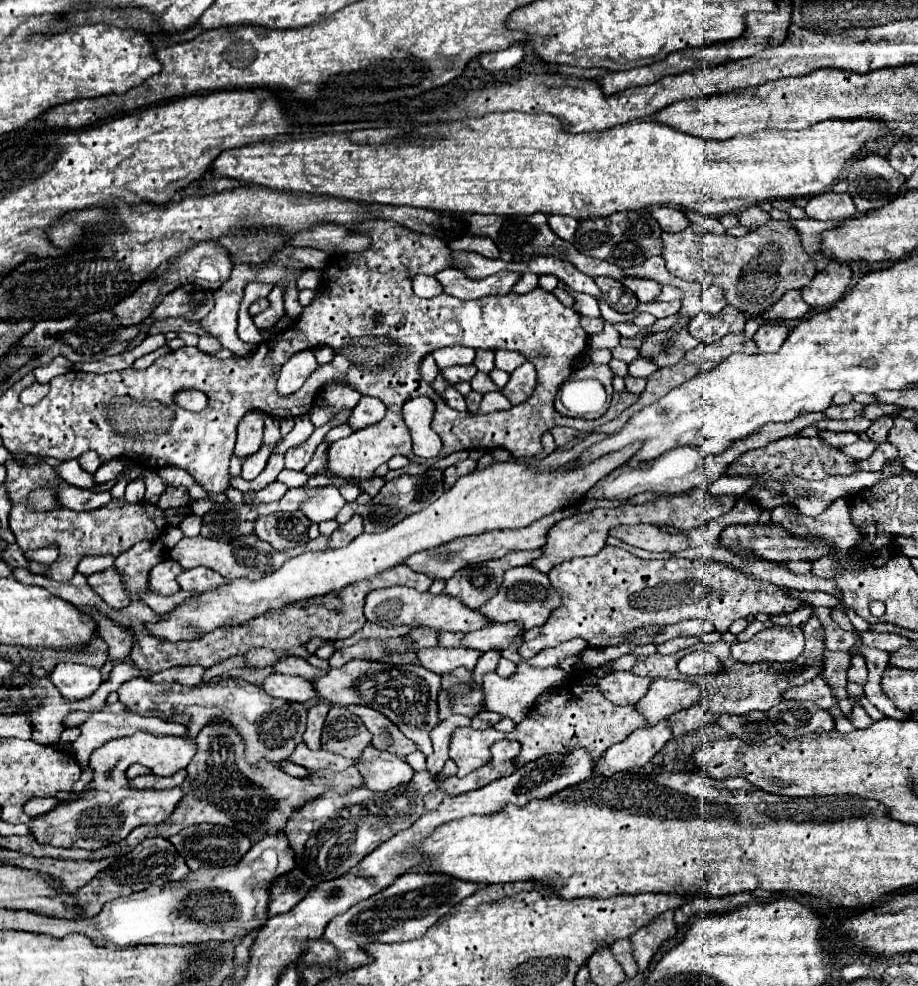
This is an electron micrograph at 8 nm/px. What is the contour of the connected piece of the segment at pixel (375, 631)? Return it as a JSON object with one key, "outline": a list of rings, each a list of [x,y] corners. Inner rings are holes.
{"outline":[[[366,622],[362,630],[358,630],[354,636],[346,638],[346,640],[338,640],[338,642],[332,642],[336,648],[344,648],[344,646],[352,646],[360,640],[366,640],[366,638],[392,638],[392,636],[406,636],[410,632],[410,628],[382,628],[378,624],[370,624]]]}

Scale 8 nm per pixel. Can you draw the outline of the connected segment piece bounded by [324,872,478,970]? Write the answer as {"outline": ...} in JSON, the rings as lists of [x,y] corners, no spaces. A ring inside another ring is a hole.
{"outline":[[[408,872],[396,878],[396,882],[382,892],[374,894],[372,898],[366,898],[352,906],[346,914],[336,916],[328,922],[324,938],[330,940],[338,954],[340,964],[338,970],[350,970],[358,968],[362,964],[368,964],[368,954],[360,948],[360,944],[368,942],[404,942],[412,938],[420,938],[438,918],[446,916],[452,906],[456,906],[460,900],[468,898],[476,892],[476,884],[472,882],[460,882],[456,878],[440,876],[440,874],[426,874],[426,872]]]}

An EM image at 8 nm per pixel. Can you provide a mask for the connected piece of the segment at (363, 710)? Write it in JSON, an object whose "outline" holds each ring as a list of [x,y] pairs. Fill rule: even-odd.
{"outline":[[[350,706],[350,710],[356,716],[360,716],[366,728],[370,730],[374,748],[388,750],[390,754],[396,754],[400,758],[406,758],[408,754],[418,750],[418,746],[412,740],[404,738],[400,728],[394,722],[390,722],[384,714],[380,714],[378,710],[368,708],[368,706]]]}

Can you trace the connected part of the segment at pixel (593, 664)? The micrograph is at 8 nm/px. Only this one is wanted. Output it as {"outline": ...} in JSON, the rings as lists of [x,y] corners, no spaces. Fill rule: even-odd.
{"outline":[[[622,644],[622,646],[606,646],[606,648],[586,648],[582,652],[582,662],[588,668],[600,668],[606,662],[612,662],[616,658],[620,658],[622,654],[655,654],[657,652],[654,644],[644,644],[644,646],[636,646],[636,644]]]}

